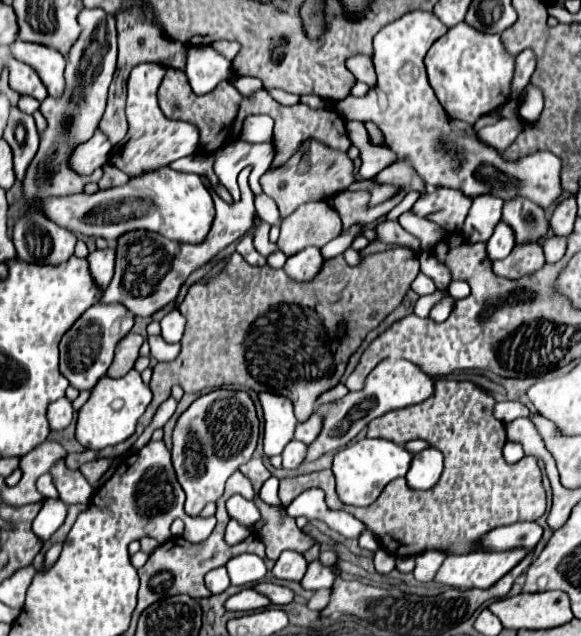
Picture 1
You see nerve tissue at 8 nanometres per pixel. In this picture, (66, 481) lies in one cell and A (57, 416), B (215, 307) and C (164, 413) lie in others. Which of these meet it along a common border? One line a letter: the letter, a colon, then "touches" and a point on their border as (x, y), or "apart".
A: apart
B: touches (68, 467)
C: apart

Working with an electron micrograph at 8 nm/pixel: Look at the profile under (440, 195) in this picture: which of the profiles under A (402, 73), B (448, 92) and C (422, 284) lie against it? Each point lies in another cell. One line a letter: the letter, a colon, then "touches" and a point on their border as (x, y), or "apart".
A: touches (452, 188)
B: apart
C: apart

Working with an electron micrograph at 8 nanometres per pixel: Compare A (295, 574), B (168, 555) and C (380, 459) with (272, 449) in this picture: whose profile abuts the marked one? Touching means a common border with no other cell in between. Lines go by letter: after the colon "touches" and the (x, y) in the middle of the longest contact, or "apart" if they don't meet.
A: apart
B: apart
C: apart

